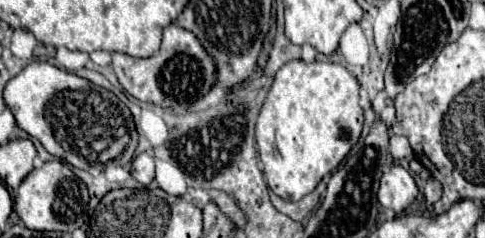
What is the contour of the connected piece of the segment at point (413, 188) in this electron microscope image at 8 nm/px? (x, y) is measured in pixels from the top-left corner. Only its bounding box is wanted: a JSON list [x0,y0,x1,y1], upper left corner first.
[378,165,418,213]

